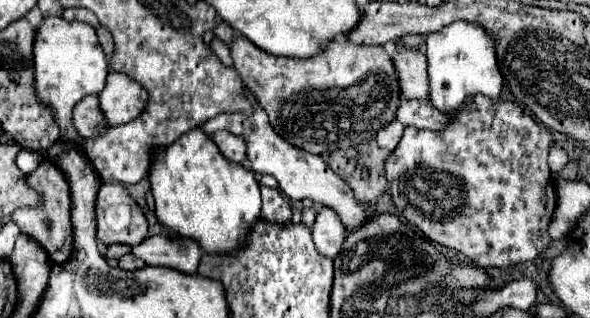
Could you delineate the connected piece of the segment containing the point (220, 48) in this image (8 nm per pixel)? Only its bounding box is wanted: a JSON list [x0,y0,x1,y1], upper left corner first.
[210,37,233,66]

